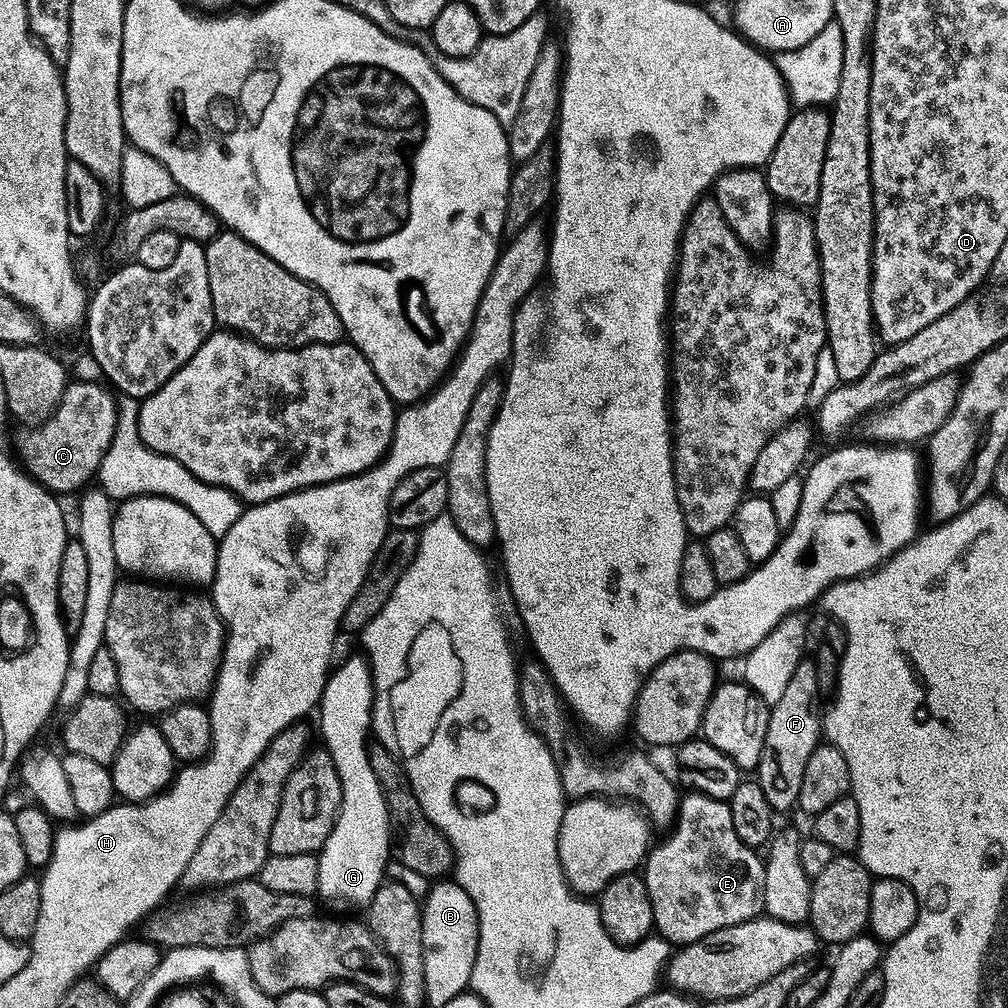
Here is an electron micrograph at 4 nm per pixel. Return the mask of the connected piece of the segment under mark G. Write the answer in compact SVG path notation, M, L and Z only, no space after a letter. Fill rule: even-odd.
M360 655L348 659L338 668L329 675L326 690L320 700L318 717L324 744L330 754L329 761L335 766L339 781L342 782L343 804L335 828L326 846L318 854L317 895L322 902L348 904L362 910L374 900L374 895L385 883L392 860L392 832L384 790L369 760L376 700L372 667Z

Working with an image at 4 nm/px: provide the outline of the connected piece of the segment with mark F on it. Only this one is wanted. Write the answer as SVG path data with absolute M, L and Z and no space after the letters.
M804 658L799 664L798 668L796 668L796 672L794 672L794 677L790 681L786 692L784 693L780 702L771 707L771 718L770 718L770 727L767 730L766 734L766 745L765 749L762 752L762 760L759 763L759 766L756 771L756 781L762 786L763 794L766 796L766 800L770 803L772 811L777 814L783 814L783 812L788 812L792 808L793 810L799 805L799 800L801 796L802 784L804 784L804 774L806 772L806 767L808 766L808 762L810 758L812 758L812 754L814 754L815 750L821 745L822 735L823 735L823 715L822 708L820 712L820 699L822 699L822 693L820 691L820 679L818 678L817 666L813 659Z

